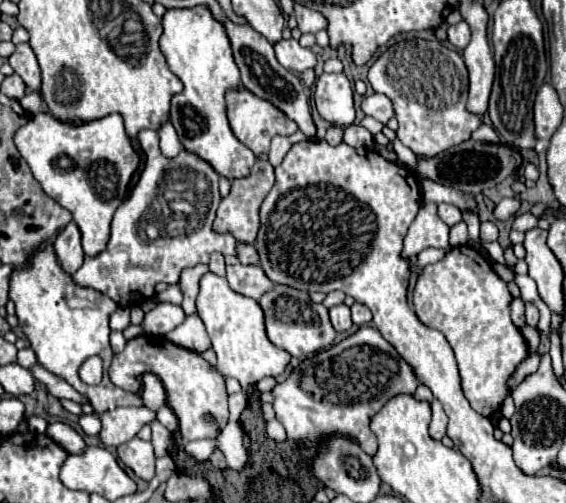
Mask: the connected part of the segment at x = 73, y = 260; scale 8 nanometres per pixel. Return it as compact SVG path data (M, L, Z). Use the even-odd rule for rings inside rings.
M73 221L67 223L67 227L57 235L55 253L57 253L61 267L69 275L73 275L81 267L85 253L83 253L83 247L81 247L81 231Z

